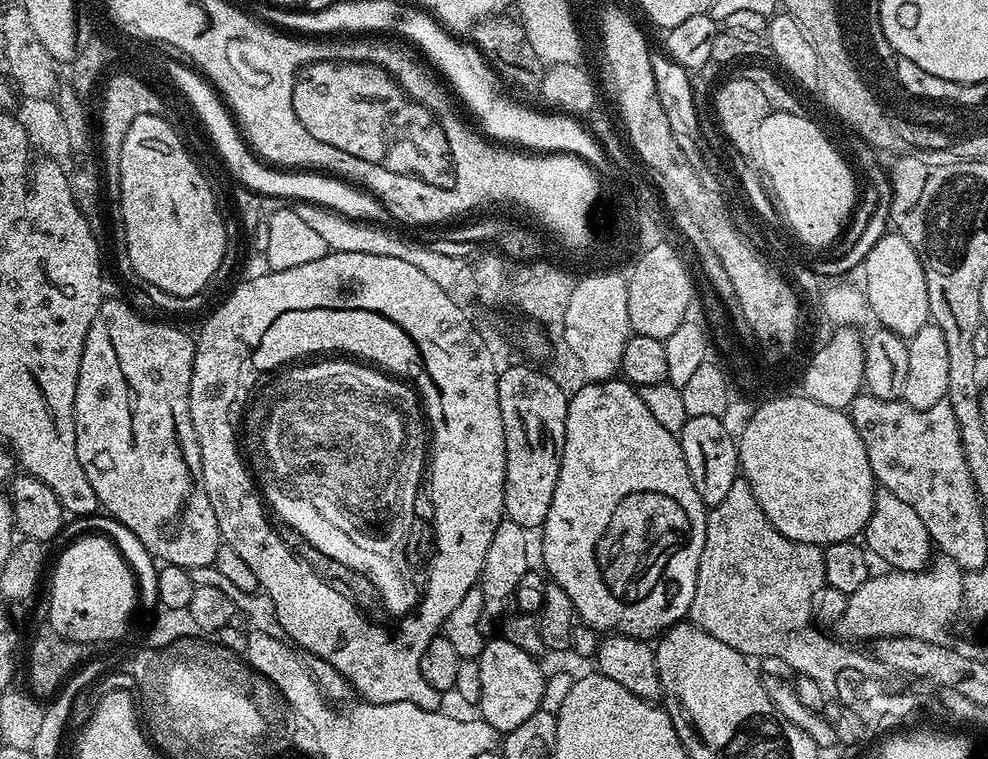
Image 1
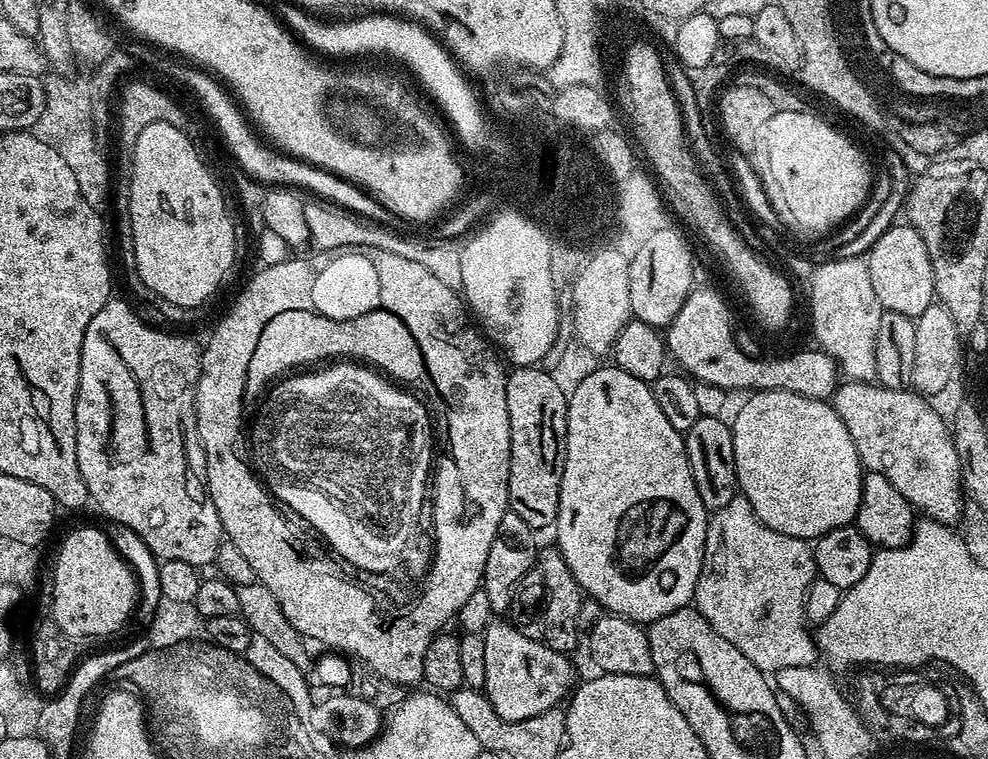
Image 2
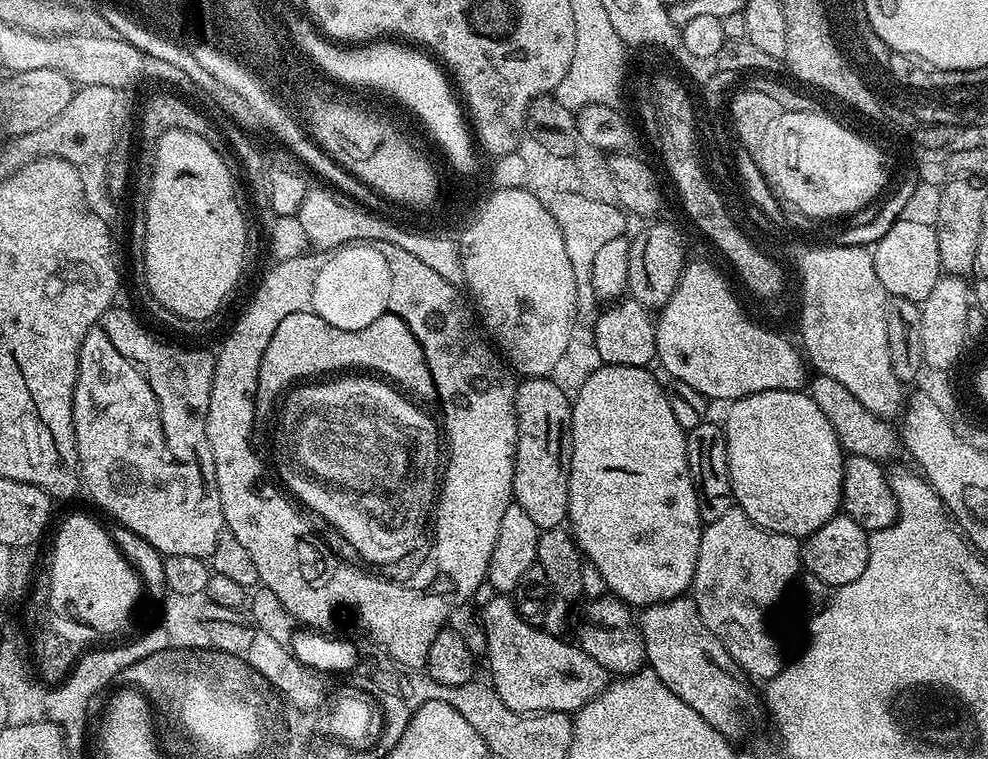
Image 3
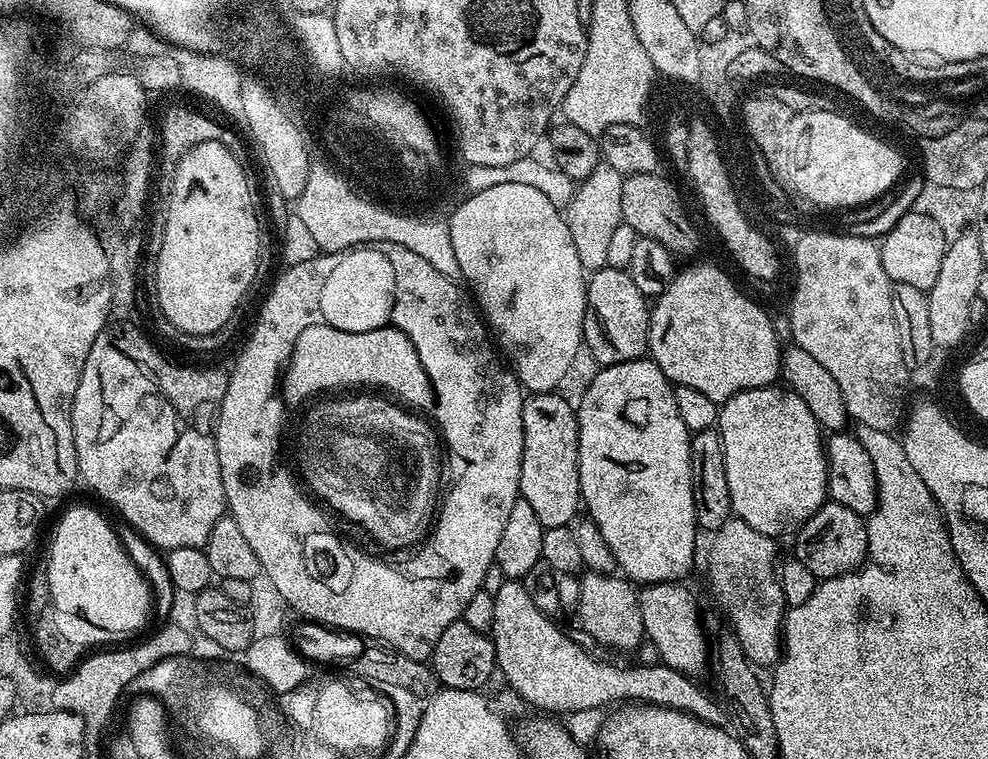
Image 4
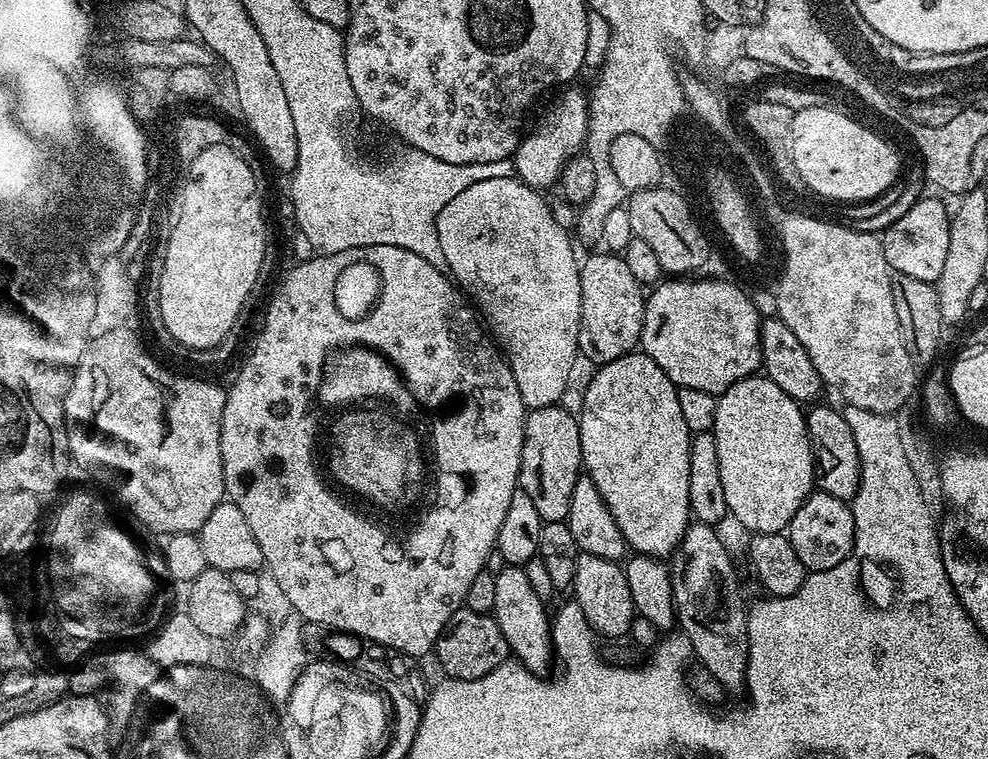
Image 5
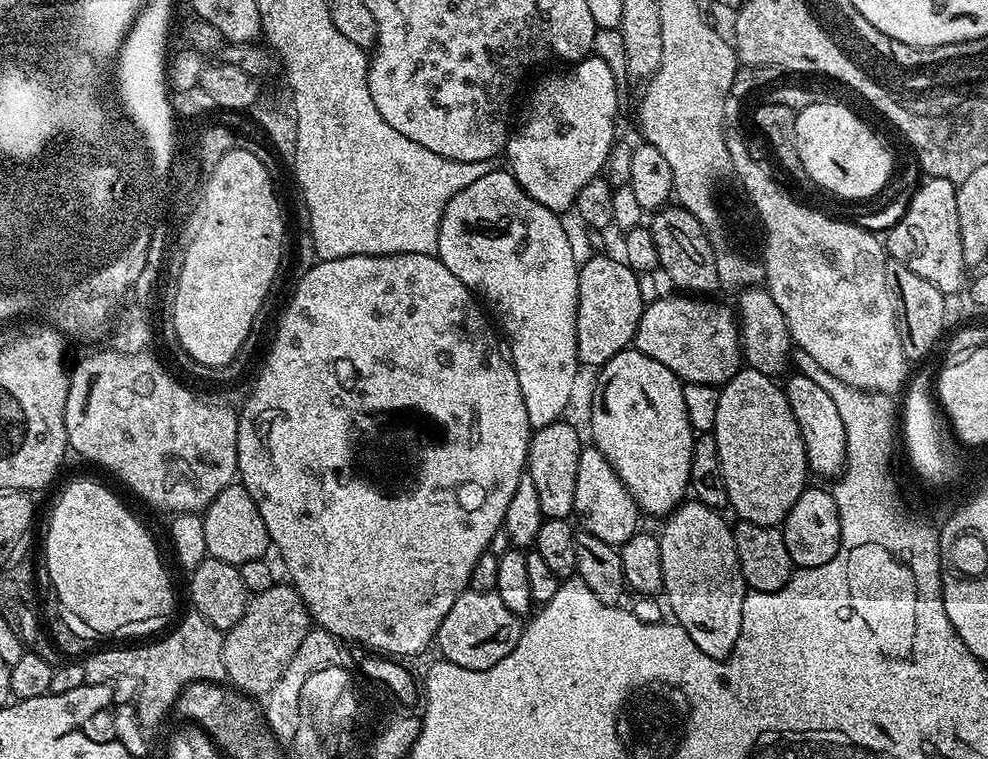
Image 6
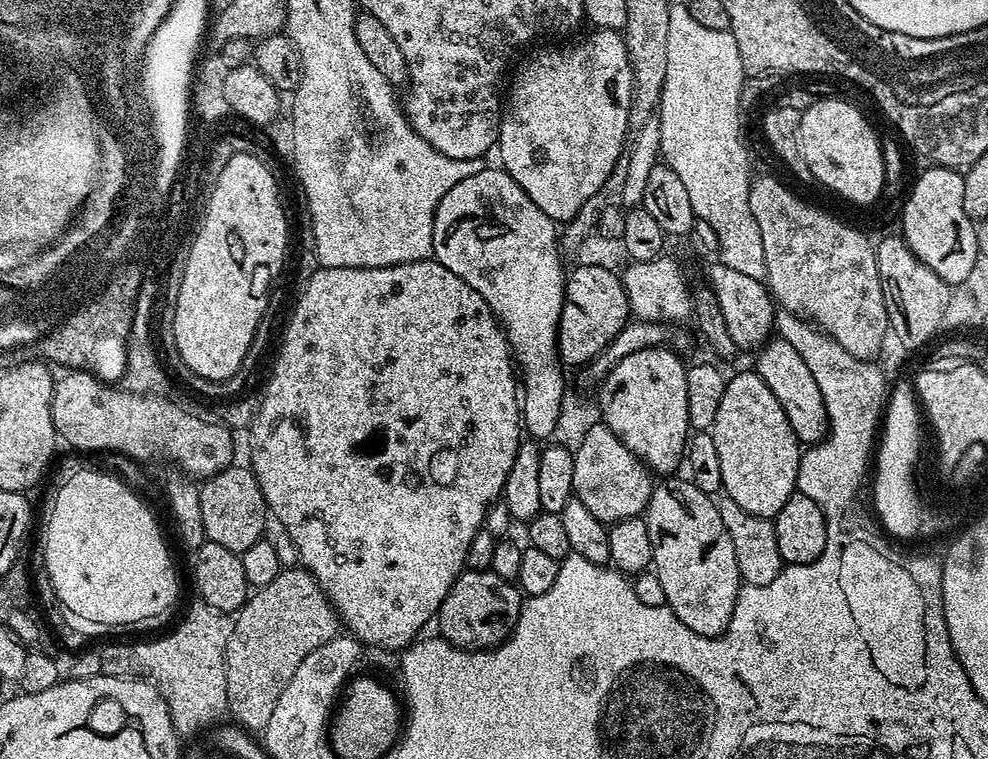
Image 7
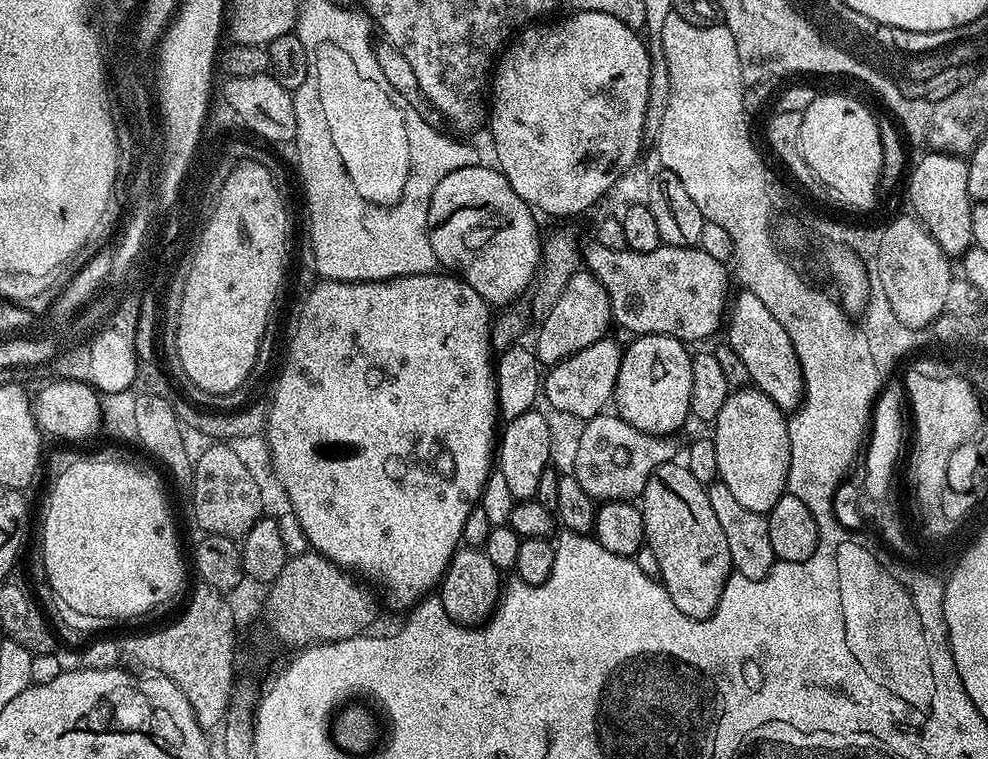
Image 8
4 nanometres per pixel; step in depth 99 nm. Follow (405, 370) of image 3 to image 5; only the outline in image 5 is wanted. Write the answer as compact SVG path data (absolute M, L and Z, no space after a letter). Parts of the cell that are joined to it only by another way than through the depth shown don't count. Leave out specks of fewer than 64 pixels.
M350 346L335 353L325 367L320 387L316 391L317 399L328 406L348 404L364 398L382 398L390 400L397 408L397 413L412 414L418 409L418 401L403 376L389 363L383 353L363 346Z

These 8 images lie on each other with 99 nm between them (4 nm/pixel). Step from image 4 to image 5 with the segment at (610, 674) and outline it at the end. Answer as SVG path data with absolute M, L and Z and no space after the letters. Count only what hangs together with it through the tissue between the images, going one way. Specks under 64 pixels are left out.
M506 566L496 573L494 615L498 626L502 626L502 634L506 634L509 653L537 674L547 673L547 668L554 664L550 612L544 608L547 608L545 601L534 594L534 586L530 586L530 578L526 578L523 566Z

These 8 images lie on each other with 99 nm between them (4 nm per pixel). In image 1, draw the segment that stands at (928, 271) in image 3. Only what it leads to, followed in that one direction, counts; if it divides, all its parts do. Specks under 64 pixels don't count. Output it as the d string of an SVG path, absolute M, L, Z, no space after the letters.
M894 230L889 231L866 254L862 265L862 283L865 286L864 297L868 300L868 311L875 323L889 328L894 334L910 337L918 334L924 324L929 323L928 295L926 294L926 274L914 246L906 242Z

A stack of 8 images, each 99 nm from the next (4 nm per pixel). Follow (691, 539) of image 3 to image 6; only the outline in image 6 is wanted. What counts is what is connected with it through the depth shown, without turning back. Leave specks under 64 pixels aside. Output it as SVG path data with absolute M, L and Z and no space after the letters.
M632 346L614 354L599 373L591 443L612 464L641 513L667 517L689 491L694 433L682 402L684 384L662 362L654 362Z

